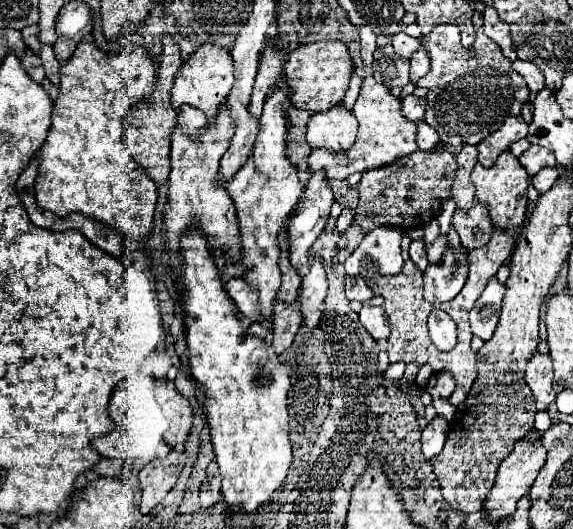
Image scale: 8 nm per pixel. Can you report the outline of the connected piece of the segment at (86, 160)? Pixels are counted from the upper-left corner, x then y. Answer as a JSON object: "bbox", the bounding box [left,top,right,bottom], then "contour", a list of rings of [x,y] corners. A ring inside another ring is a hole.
{"bbox":[34,40,158,240],"contour":[[[84,40],[76,46],[72,58],[68,58],[60,68],[60,96],[54,104],[52,128],[38,150],[40,164],[34,182],[38,206],[58,216],[82,212],[94,220],[114,226],[132,240],[144,240],[150,234],[158,186],[154,180],[148,180],[146,170],[128,154],[124,142],[124,118],[132,106],[140,104],[144,96],[152,92],[154,76],[154,62],[142,46],[132,46],[130,50],[122,50],[118,54],[106,54],[94,42]]]}

